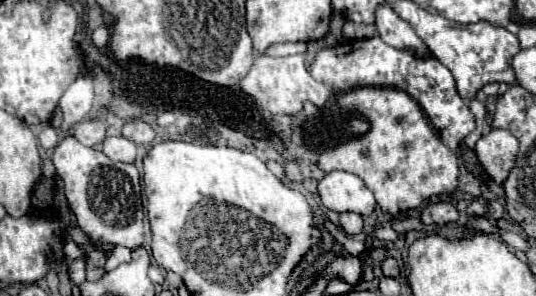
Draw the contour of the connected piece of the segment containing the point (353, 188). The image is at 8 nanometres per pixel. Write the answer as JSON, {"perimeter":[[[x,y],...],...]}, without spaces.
{"perimeter":[[[329,172],[319,182],[321,202],[335,212],[355,212],[367,216],[375,210],[375,196],[365,182],[349,172]]]}

